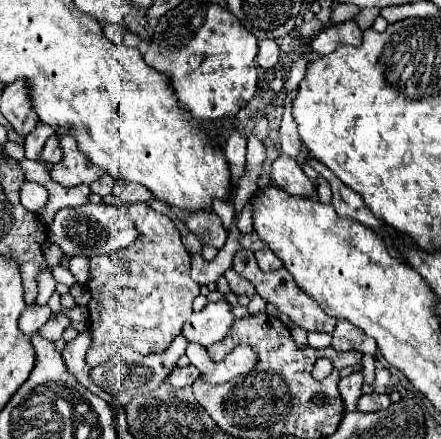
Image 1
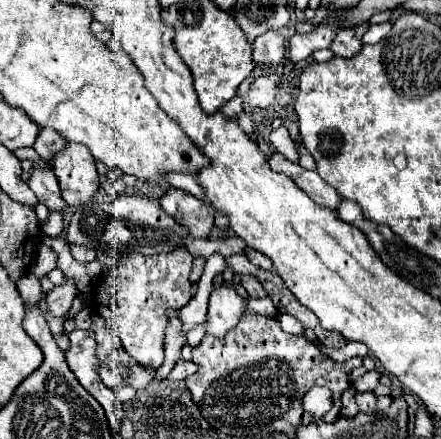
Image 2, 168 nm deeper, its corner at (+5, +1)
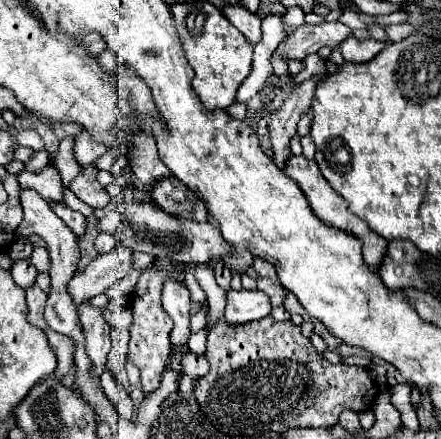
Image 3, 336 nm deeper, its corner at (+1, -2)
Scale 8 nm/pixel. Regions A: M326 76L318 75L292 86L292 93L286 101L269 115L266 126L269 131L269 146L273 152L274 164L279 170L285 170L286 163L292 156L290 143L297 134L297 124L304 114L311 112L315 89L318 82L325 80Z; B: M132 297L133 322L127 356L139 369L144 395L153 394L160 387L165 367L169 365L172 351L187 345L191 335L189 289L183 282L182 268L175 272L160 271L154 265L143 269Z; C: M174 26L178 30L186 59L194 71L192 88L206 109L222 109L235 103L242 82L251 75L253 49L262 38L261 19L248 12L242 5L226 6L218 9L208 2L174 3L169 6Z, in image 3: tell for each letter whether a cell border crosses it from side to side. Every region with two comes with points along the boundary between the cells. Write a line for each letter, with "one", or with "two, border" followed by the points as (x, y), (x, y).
A: one
B: two, border (182, 282), (166, 278), (161, 286), (161, 307), (172, 323), (169, 335), (172, 350)
C: two, border (221, 9), (227, 20), (253, 46)

